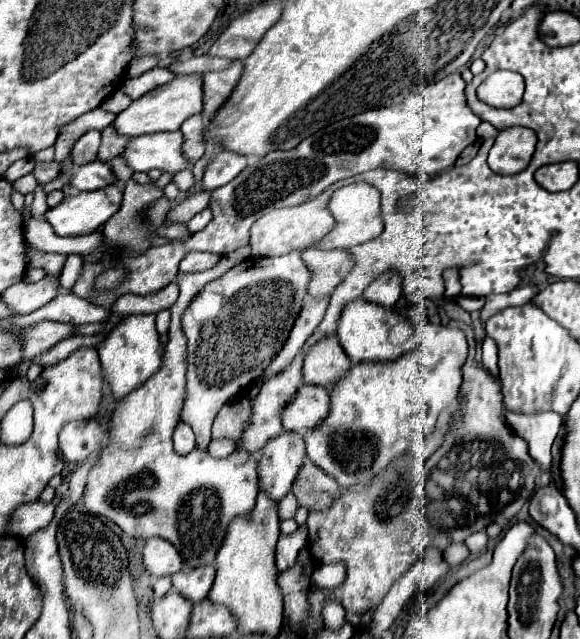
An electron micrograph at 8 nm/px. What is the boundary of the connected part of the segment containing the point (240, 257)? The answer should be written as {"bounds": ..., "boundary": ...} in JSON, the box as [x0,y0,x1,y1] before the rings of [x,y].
{"bounds":[82,244,258,570],"boundary":[[[250,244],[230,252],[210,270],[176,276],[180,296],[170,308],[170,340],[162,366],[140,388],[118,400],[110,418],[110,444],[90,470],[82,498],[92,514],[110,518],[132,538],[160,536],[174,544],[188,570],[214,562],[228,524],[236,516],[252,512],[258,496],[256,458],[252,454],[236,450],[228,458],[214,458],[206,450],[194,448],[190,454],[180,456],[172,446],[172,432],[178,424],[186,386],[186,338],[180,330],[180,316],[208,282],[220,278],[246,258],[250,258]]]}

